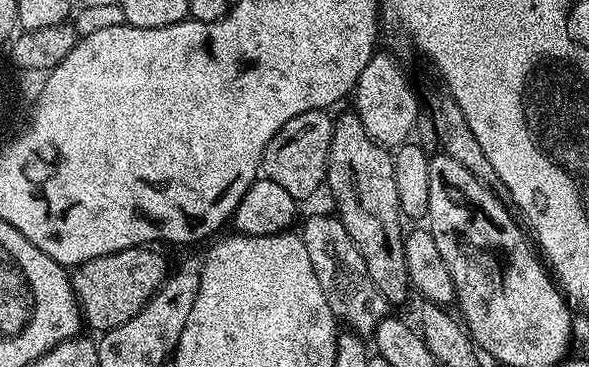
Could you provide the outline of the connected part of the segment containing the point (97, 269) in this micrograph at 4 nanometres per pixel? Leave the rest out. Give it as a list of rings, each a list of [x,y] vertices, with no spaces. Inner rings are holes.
[[[136,246],[77,265],[71,272],[72,289],[79,303],[81,316],[100,333],[128,322],[145,306],[158,287],[169,276],[170,268],[155,248]]]

